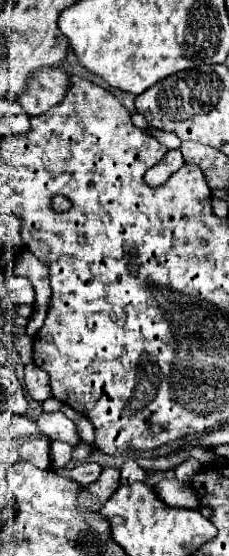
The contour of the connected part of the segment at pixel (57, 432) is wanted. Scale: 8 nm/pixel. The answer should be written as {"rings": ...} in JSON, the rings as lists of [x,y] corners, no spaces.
{"rings":[[[43,412],[39,418],[37,418],[37,428],[41,434],[45,434],[47,438],[51,440],[61,440],[61,442],[67,442],[67,444],[75,444],[79,440],[77,436],[77,428],[75,424],[65,418],[63,412]]]}

